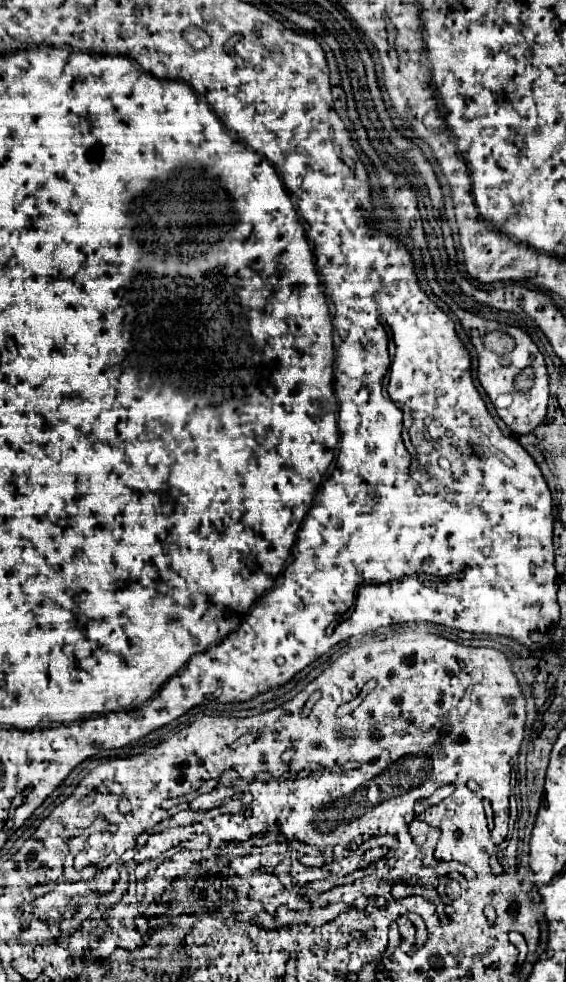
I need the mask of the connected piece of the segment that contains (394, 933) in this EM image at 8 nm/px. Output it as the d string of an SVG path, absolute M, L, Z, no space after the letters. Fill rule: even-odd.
M393 923L393 925L390 925L388 937L389 937L388 958L391 958L396 947L401 943L401 935L396 923Z

